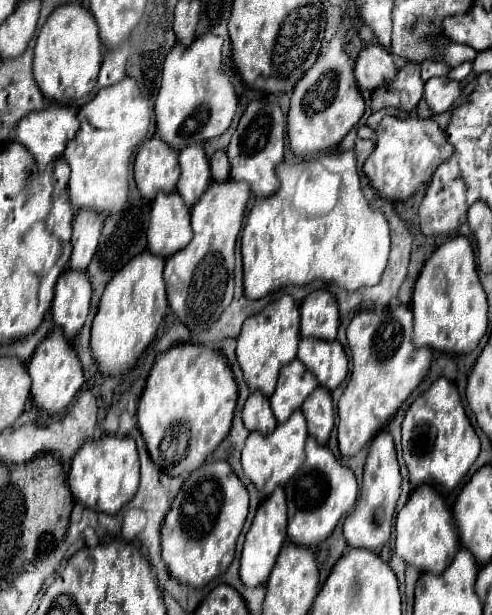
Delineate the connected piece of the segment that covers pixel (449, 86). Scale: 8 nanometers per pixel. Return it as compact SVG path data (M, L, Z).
M431 78L425 82L425 100L433 114L443 114L455 106L461 96L461 84L455 80Z

